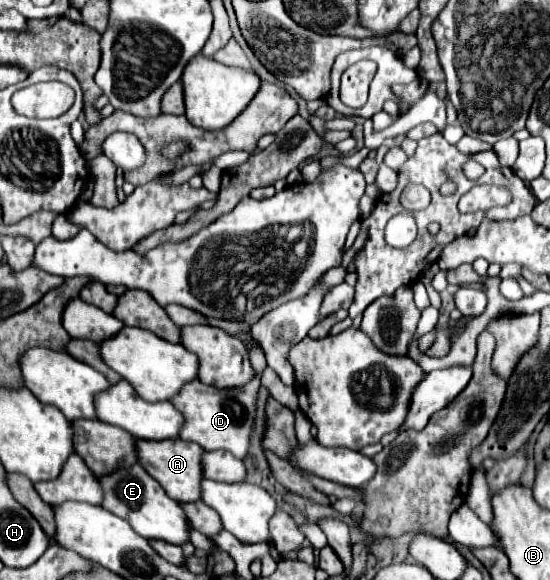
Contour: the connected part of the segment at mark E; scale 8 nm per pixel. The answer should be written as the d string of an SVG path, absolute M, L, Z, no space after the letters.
M134 465L132 469L118 469L112 473L112 477L100 477L100 485L104 485L104 509L110 513L126 519L132 529L146 537L146 539L160 539L174 545L184 545L190 541L190 525L184 515L184 509L180 503L170 499L166 491L160 487L158 481L154 481L144 467Z

